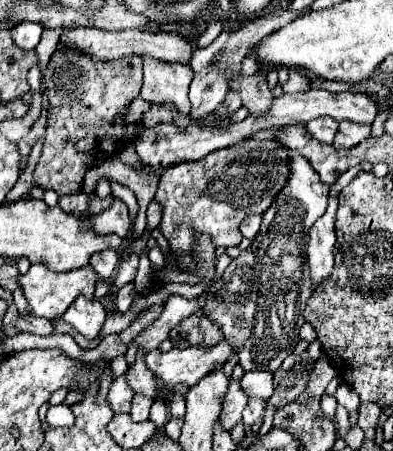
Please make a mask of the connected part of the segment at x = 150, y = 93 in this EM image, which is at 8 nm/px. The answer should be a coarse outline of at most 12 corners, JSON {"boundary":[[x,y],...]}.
{"boundary":[[144,59],[140,99],[188,117],[190,67]]}

